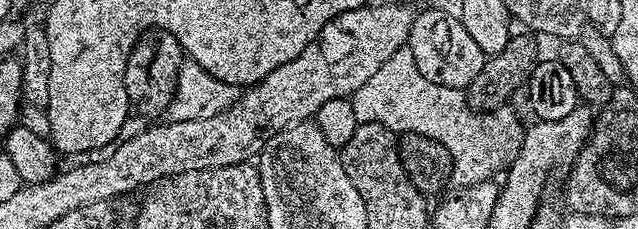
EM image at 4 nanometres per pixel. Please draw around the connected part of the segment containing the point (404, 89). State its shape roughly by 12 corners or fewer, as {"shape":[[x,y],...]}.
{"shape":[[409,47],[352,97],[359,124],[436,138],[453,183],[491,179],[519,148],[509,112],[428,82]]}

